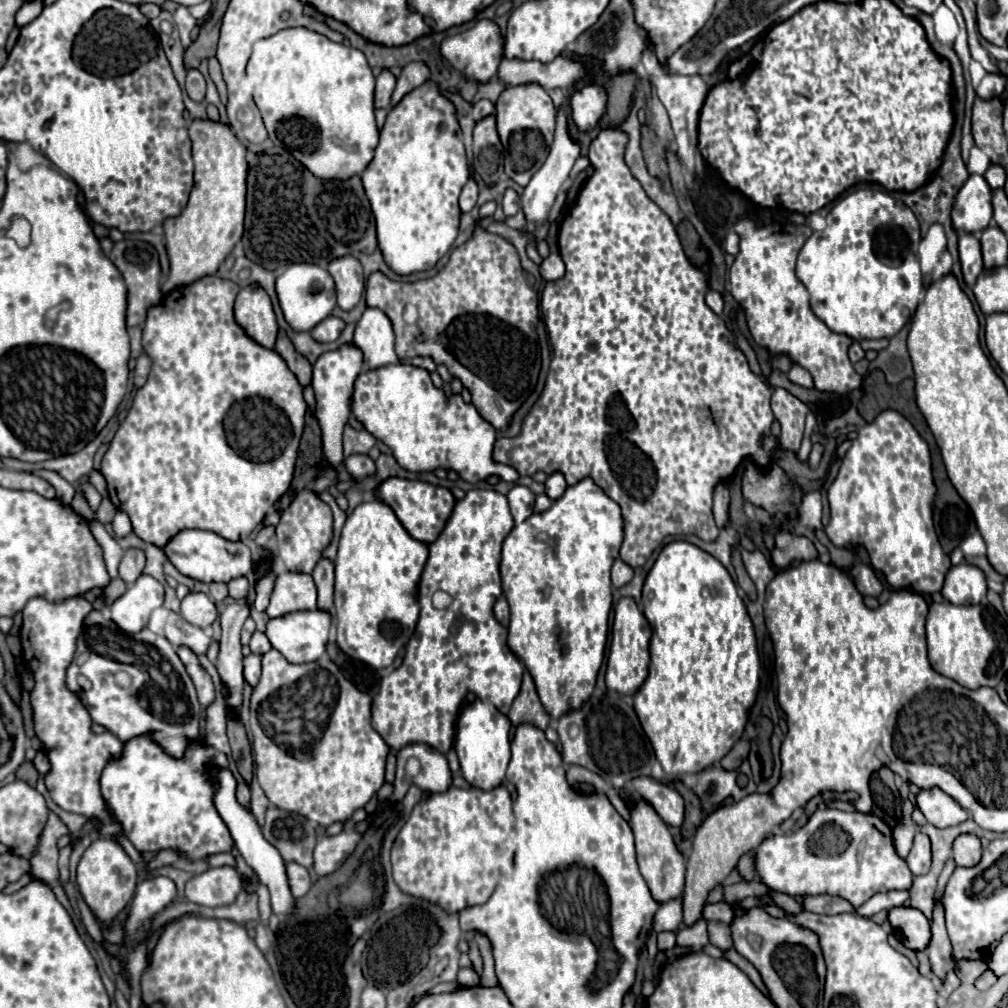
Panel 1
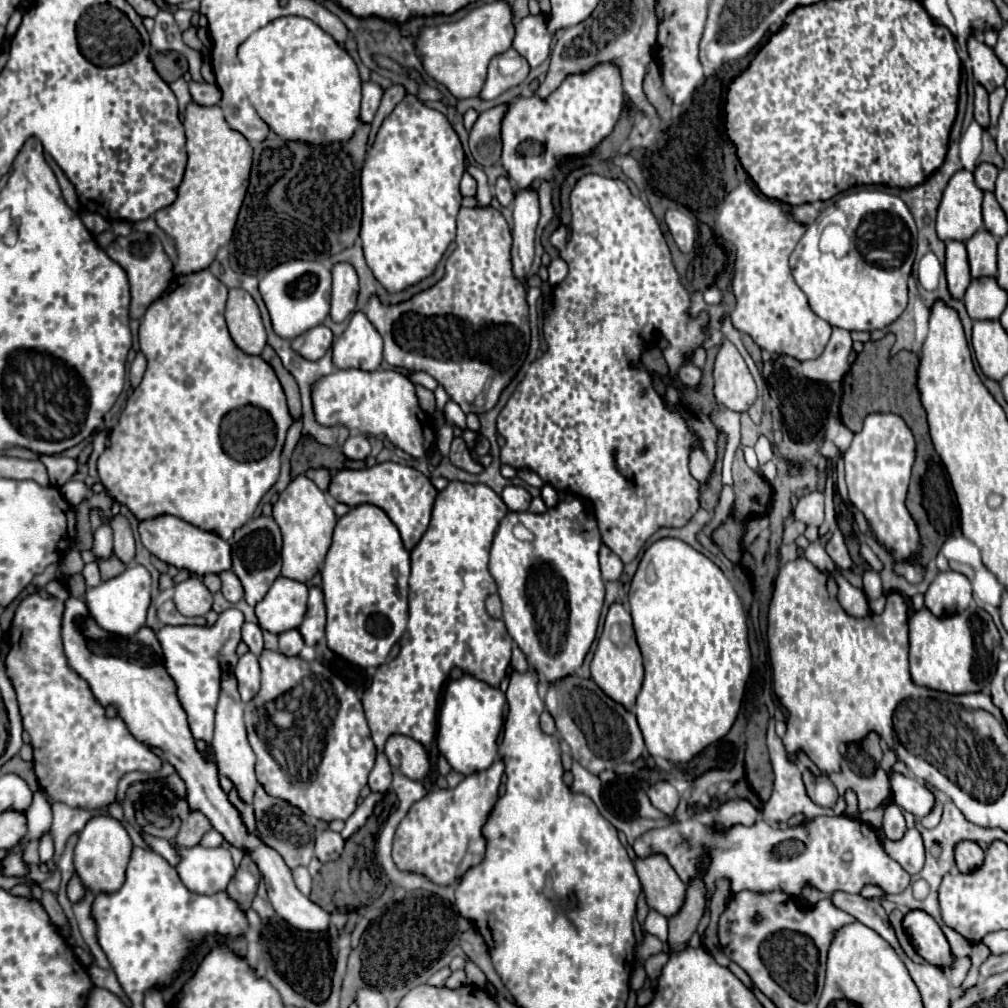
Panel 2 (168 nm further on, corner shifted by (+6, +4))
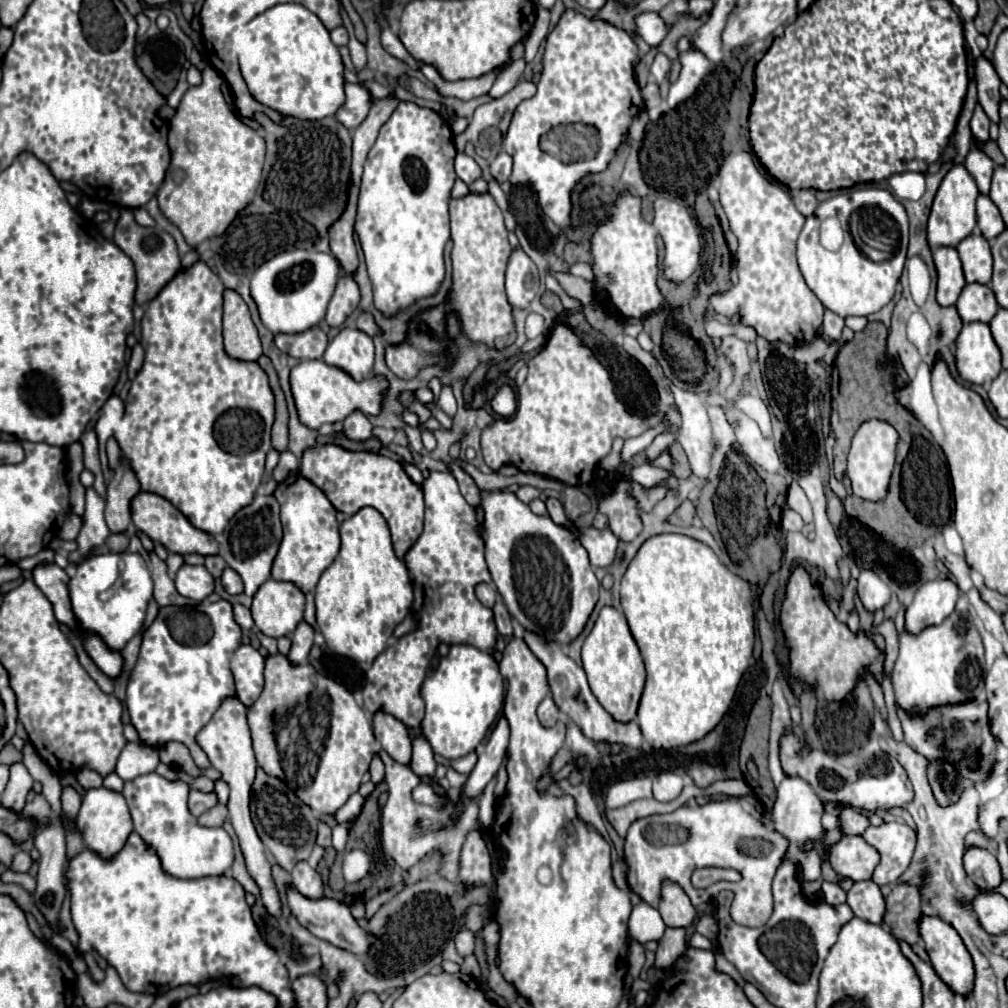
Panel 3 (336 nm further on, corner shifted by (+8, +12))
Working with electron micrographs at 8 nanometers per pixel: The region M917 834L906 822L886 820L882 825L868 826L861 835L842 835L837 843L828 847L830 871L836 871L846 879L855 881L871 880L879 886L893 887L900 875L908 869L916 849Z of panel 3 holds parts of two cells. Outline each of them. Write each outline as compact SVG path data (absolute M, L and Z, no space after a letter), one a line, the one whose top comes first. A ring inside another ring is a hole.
M886 820L882 825L868 826L862 837L880 853L880 863L871 881L879 886L893 887L911 864L916 836L916 831L906 822Z
M845 835L832 847L828 847L830 871L836 871L846 879L855 881L871 880L873 871L880 863L880 853L875 847L865 842L861 835Z

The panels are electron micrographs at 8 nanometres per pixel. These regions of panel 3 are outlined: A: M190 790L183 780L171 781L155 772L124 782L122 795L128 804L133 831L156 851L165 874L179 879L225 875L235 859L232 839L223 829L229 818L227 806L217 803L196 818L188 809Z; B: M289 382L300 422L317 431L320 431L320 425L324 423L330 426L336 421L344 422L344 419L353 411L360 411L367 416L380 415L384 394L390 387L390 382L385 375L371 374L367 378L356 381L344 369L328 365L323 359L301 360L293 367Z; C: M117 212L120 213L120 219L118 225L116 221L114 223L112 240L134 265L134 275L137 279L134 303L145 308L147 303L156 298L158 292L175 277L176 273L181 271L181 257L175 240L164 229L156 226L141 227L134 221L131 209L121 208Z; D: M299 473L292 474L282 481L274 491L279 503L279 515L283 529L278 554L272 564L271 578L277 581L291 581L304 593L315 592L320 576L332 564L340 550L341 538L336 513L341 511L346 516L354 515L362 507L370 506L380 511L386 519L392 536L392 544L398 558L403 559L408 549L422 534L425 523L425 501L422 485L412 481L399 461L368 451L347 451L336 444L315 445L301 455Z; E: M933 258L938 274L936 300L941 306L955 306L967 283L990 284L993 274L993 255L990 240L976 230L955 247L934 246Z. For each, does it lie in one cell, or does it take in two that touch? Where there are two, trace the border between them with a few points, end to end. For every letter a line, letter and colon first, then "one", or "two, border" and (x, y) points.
A: two, border (197, 818), (196, 820), (202, 826), (222, 826)
B: one
C: one
D: two, border (299, 473), (311, 480), (337, 510)
E: two, border (955, 247), (961, 262), (963, 277), (967, 282)

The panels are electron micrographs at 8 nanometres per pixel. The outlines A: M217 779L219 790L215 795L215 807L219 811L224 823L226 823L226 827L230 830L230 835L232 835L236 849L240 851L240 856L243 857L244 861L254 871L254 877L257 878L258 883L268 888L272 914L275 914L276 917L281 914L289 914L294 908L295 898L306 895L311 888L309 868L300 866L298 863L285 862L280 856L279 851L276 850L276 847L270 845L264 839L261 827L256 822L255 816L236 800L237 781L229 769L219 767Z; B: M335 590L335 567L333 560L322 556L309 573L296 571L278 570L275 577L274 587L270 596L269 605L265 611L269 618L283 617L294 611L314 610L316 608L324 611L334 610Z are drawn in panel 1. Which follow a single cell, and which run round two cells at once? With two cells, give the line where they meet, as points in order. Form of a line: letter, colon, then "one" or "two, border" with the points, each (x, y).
A: two, border (285, 862), (284, 869), (288, 889), (295, 897)
B: two, border (311, 573), (316, 588), (317, 607)

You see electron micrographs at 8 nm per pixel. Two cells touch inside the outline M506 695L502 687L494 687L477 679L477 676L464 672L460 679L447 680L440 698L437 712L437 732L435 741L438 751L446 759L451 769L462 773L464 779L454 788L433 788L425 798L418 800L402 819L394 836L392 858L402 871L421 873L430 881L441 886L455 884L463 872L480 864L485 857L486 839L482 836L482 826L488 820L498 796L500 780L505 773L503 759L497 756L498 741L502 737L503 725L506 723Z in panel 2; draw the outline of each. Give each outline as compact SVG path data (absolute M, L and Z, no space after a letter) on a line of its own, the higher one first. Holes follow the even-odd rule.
M464 672L460 679L447 680L437 712L435 741L438 751L451 769L464 776L488 769L498 758L498 741L506 723L506 695L502 687L494 687Z
M498 757L488 769L464 776L462 782L458 783L456 787L451 789L433 788L425 798L414 803L413 807L408 810L406 818L402 819L398 825L393 839L392 858L398 868L402 871L421 873L438 885L450 886L454 885L455 880L461 878L467 869L480 864L484 860L486 852L486 839L483 839L482 836L482 826L485 825L499 798L498 787L500 787L500 780L504 773L505 764L503 759Z

